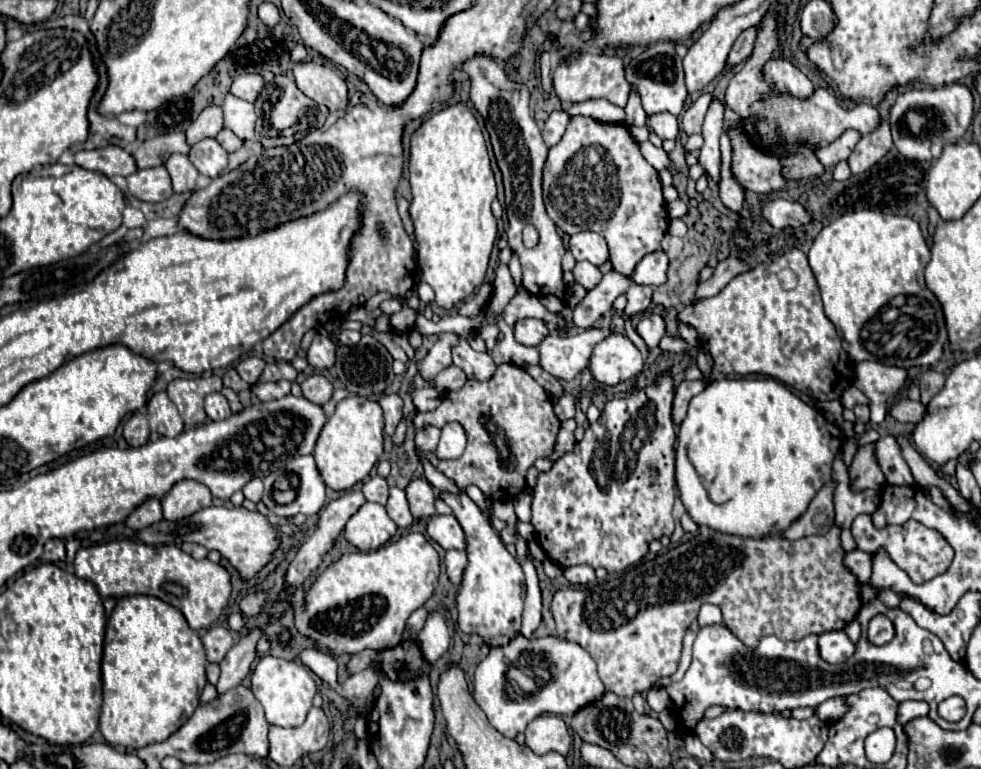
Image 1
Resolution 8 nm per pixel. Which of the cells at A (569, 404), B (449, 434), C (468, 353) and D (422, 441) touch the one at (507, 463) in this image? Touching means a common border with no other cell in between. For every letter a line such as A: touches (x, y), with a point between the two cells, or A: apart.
A: touches (554, 412)
B: touches (465, 436)
C: touches (484, 379)
D: touches (429, 425)

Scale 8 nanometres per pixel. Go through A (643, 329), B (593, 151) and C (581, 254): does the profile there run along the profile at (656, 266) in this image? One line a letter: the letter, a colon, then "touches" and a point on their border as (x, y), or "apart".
A: apart
B: touches (641, 259)
C: apart

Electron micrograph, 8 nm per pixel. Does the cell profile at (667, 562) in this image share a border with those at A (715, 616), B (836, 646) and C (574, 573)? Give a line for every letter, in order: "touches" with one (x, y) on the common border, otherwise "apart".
A: touches (710, 603)
B: touches (831, 630)
C: touches (583, 585)

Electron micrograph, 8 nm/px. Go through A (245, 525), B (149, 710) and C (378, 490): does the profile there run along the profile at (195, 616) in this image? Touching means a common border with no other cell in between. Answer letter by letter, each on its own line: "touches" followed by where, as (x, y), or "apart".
A: touches (158, 543)
B: touches (165, 602)
C: apart

